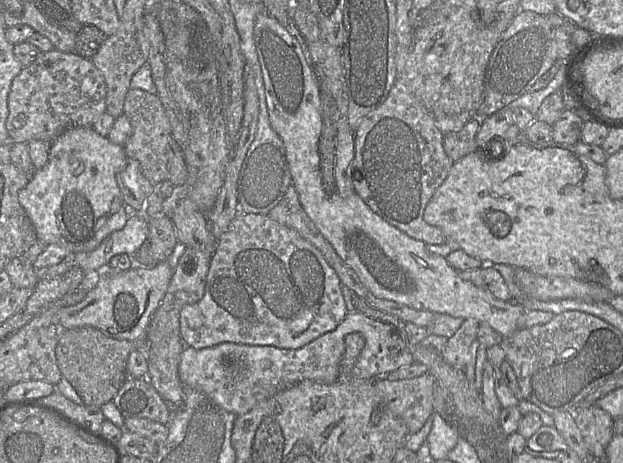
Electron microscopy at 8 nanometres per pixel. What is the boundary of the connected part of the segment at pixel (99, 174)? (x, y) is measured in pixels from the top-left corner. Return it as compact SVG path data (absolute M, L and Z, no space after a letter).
M93 127L71 128L51 142L47 164L30 174L27 185L18 193L20 205L31 221L37 239L45 244L58 244L73 253L96 249L111 233L122 229L130 214L117 182L127 155L121 145L99 135Z

